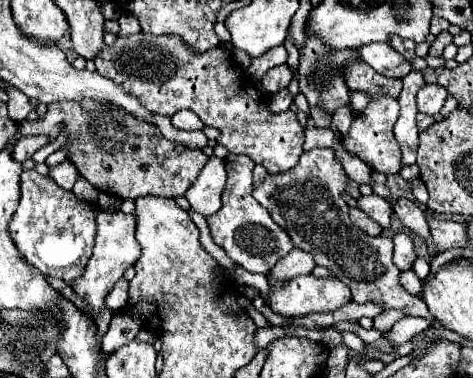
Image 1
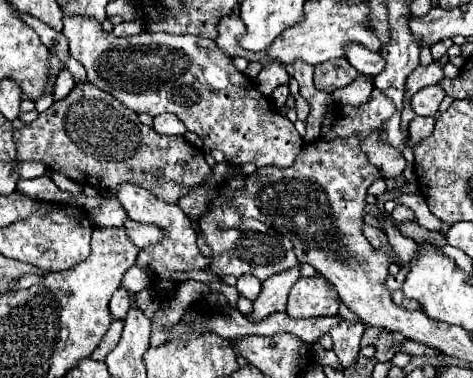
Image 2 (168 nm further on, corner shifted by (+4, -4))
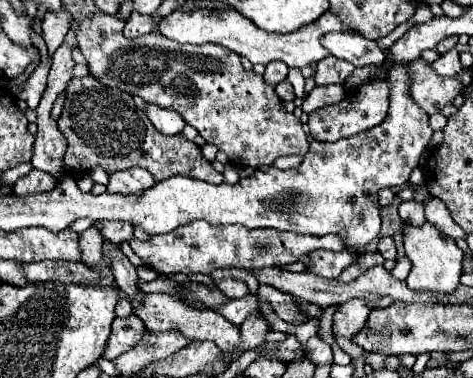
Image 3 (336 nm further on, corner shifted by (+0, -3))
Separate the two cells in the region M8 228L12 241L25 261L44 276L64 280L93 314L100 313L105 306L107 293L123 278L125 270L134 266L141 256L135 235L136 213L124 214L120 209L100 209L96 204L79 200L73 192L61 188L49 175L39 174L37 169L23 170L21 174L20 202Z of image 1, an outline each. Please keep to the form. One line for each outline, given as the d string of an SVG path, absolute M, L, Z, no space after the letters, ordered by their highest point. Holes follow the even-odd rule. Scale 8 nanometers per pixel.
M37 169L23 170L20 177L20 202L8 225L10 236L28 264L44 276L61 278L71 285L77 278L83 276L85 265L91 258L98 209L98 205L79 200L73 192L61 188L49 175L41 175Z
M98 209L96 217L95 244L91 258L85 265L83 276L71 284L77 297L80 298L93 314L100 313L105 306L105 298L114 284L123 278L127 268L134 266L141 256L140 245L136 240L136 213L124 214L120 209Z

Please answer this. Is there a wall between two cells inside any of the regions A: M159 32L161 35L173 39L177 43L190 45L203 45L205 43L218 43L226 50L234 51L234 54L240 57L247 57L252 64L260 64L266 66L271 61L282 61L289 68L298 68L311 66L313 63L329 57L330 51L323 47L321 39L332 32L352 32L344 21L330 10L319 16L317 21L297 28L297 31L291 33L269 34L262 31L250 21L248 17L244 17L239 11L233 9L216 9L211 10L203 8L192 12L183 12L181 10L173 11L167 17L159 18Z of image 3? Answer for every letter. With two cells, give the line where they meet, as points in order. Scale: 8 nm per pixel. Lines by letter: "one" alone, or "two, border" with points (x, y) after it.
A: one

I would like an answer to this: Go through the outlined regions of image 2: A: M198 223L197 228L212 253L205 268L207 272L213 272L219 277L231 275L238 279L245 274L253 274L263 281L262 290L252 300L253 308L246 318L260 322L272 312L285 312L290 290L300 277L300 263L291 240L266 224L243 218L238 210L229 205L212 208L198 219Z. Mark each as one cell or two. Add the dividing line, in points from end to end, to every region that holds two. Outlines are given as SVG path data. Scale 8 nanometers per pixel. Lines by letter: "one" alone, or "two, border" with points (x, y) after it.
A: two, border (297, 266), (294, 265), (280, 271), (263, 281)

